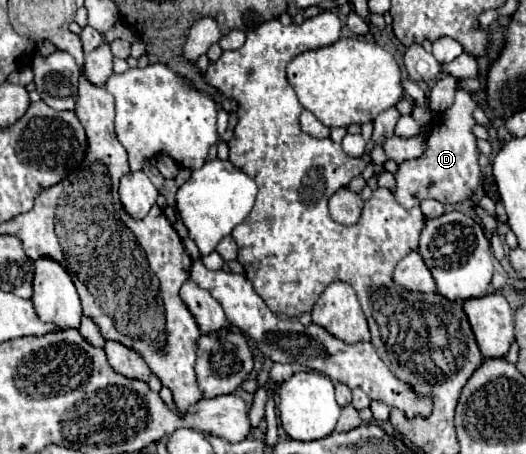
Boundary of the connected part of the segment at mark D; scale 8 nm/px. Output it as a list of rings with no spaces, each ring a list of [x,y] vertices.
[[[462,89],[456,91],[454,103],[446,111],[442,111],[438,119],[430,123],[422,157],[398,165],[398,171],[394,173],[396,177],[394,197],[402,207],[416,207],[424,199],[436,199],[444,205],[458,205],[474,195],[482,179],[482,171],[478,165],[480,151],[476,145],[476,135],[472,133],[476,125],[472,113],[476,107],[478,105],[472,101],[470,93]]]

